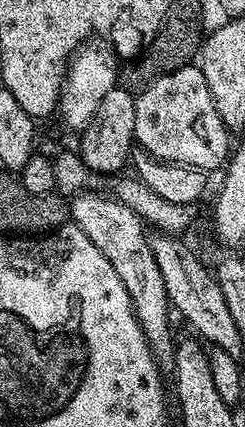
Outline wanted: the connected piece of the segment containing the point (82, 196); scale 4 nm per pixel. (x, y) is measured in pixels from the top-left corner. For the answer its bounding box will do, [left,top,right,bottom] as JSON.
[71,190,175,369]

